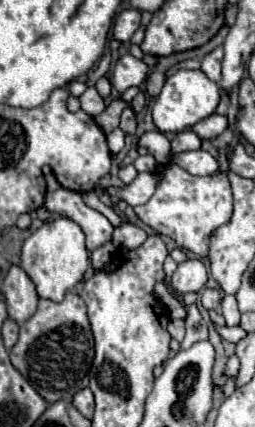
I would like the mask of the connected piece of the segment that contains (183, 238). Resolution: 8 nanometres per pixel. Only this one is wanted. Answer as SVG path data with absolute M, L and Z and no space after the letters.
M174 162L164 166L162 182L158 184L154 196L146 204L134 208L144 224L152 226L162 236L174 238L180 248L194 252L198 258L208 256L210 232L230 220L230 210L232 192L226 174L192 176Z

